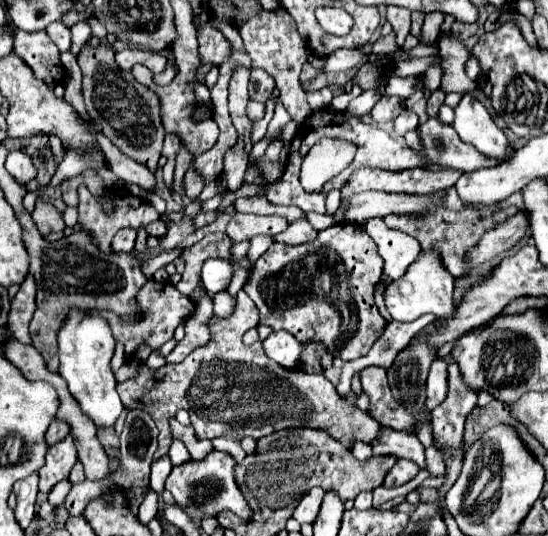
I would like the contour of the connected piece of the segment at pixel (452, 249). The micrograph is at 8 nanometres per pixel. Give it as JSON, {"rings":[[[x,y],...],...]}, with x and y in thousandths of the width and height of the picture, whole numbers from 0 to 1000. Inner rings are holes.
{"rings":[[[814,351],[814,369],[807,377],[807,384],[796,384],[792,392],[774,392],[765,399],[766,407],[761,410],[754,409],[752,399],[714,399],[701,407],[701,414],[710,425],[734,429],[759,444],[766,451],[770,466],[796,466],[803,474],[810,500],[818,500],[818,507],[828,519],[836,519],[836,511],[847,500],[847,478],[850,478],[850,466],[858,466],[858,455],[869,455],[887,429],[894,429],[894,425],[901,425],[901,418],[931,407],[938,396],[945,396],[942,384],[912,388],[909,381],[872,381],[872,384],[847,381],[828,351]]]}

